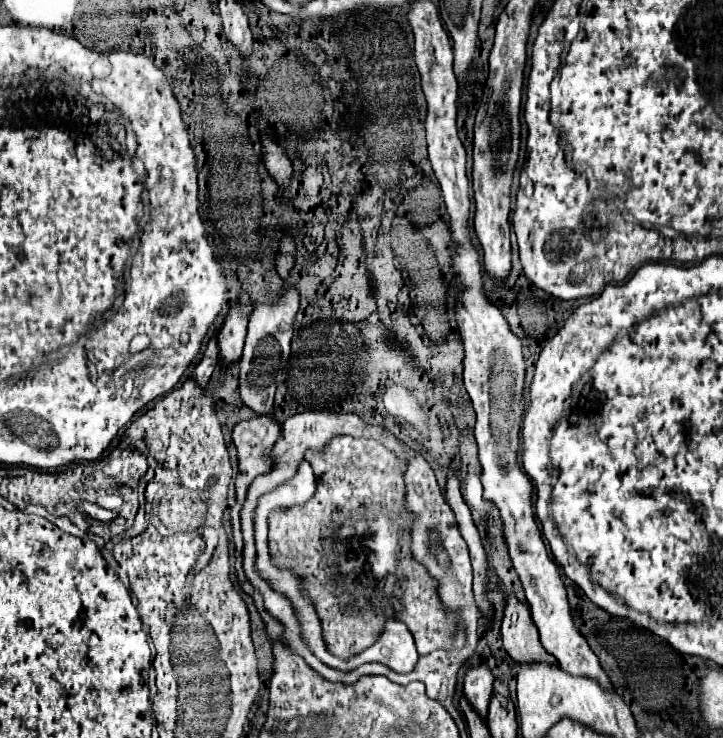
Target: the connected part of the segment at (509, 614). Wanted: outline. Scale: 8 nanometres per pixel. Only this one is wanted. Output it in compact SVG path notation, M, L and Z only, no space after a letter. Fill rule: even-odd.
M516 596L506 598L500 632L506 652L516 662L556 662L540 644L540 634L532 622L528 604L520 602Z

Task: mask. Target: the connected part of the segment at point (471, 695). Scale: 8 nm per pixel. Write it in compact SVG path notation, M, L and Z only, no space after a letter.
M486 664L470 666L464 676L464 696L476 708L476 712L484 718L488 714L492 682L494 682L494 676Z

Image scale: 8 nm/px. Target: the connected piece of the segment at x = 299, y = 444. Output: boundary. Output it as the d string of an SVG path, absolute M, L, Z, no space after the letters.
M302 412L302 414L296 414L292 418L288 418L284 424L282 424L282 438L276 442L274 450L272 450L272 458L276 462L276 466L298 466L298 462L304 460L304 454L306 450L326 450L328 442L336 436L352 436L352 438L374 438L378 442L382 442L386 448L388 448L388 442L390 442L390 436L392 440L398 440L390 430L386 430L384 426L380 424L370 424L366 422L362 416L358 414L342 414L342 412Z

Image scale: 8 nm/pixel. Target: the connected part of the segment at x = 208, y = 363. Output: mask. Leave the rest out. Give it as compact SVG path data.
M212 336L210 342L208 342L208 346L206 346L206 350L204 350L202 360L194 368L196 382L202 384L202 386L206 386L208 380L210 380L210 376L212 376L212 372L214 372L214 368L216 368L216 364L218 364L218 342L216 342L216 336Z

